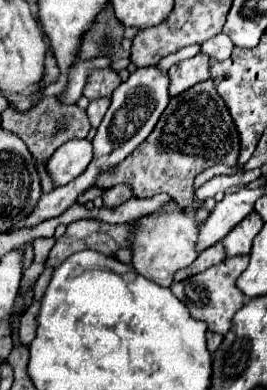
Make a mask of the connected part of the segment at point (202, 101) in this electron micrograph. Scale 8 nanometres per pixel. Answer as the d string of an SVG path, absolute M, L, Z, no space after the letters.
M206 80L180 96L174 96L152 130L152 136L148 136L148 140L144 140L144 144L140 144L140 148L128 156L128 160L122 160L108 172L100 172L94 186L106 190L120 182L128 182L132 184L136 198L152 198L154 194L164 192L182 208L194 210L194 178L212 164L222 162L226 166L234 166L238 152L240 138L236 126L228 116L228 108L224 100L220 100L214 82Z

